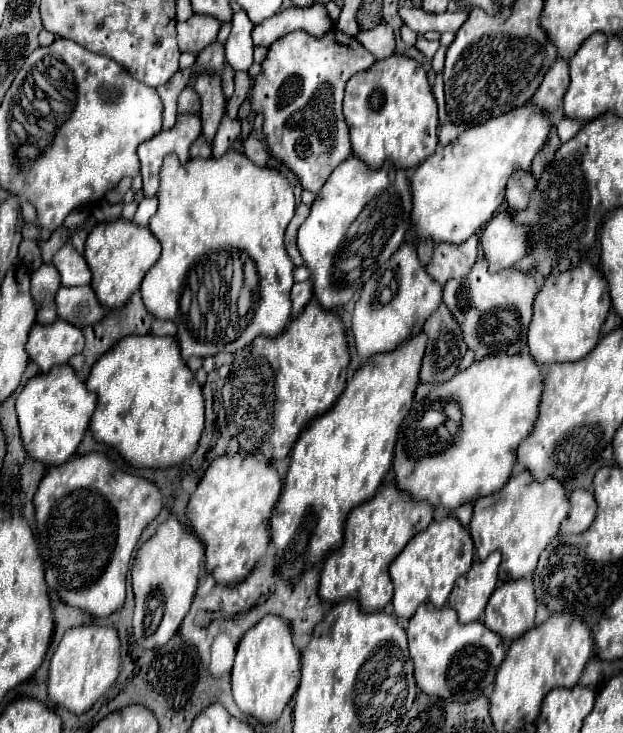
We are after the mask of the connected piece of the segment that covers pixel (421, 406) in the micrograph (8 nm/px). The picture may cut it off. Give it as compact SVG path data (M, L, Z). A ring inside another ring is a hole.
M492 355L482 361L474 361L466 371L456 373L450 381L432 387L428 397L410 409L400 427L394 453L398 487L404 493L410 493L414 501L428 501L432 507L444 507L446 511L458 509L464 501L476 501L498 493L498 489L506 485L516 463L518 445L534 429L542 395L542 379L542 367L534 363L530 355ZM450 403L458 403L460 407L460 425L456 425L456 415L446 411L446 405Z

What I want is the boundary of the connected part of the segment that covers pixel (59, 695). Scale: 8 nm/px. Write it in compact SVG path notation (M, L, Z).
M82 625L64 633L50 661L48 699L72 713L88 711L120 673L120 641L114 627Z

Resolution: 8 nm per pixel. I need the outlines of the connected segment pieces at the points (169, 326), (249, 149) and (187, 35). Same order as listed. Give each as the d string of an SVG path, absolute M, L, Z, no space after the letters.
M154 319L150 333L154 333L154 335L176 335L176 325L172 321Z
M248 137L244 141L244 153L250 161L254 161L258 167L266 167L266 161L268 161L268 151L264 149L264 145L256 139L256 137Z
M192 15L188 21L178 21L178 45L180 51L188 51L192 55L198 55L206 45L216 41L220 21L208 15Z

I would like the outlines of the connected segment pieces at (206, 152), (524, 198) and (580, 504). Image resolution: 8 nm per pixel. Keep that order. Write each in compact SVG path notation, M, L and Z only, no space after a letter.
M200 135L198 139L196 139L196 143L192 145L192 151L190 151L190 157L192 159L208 159L212 155L212 151L210 151L210 145L206 143L206 139Z
M530 171L526 173L514 173L506 185L506 201L510 209L524 209L530 201L530 193L534 189L536 181Z
M574 489L570 493L570 513L562 521L562 533L584 533L596 517L594 495L586 489Z

